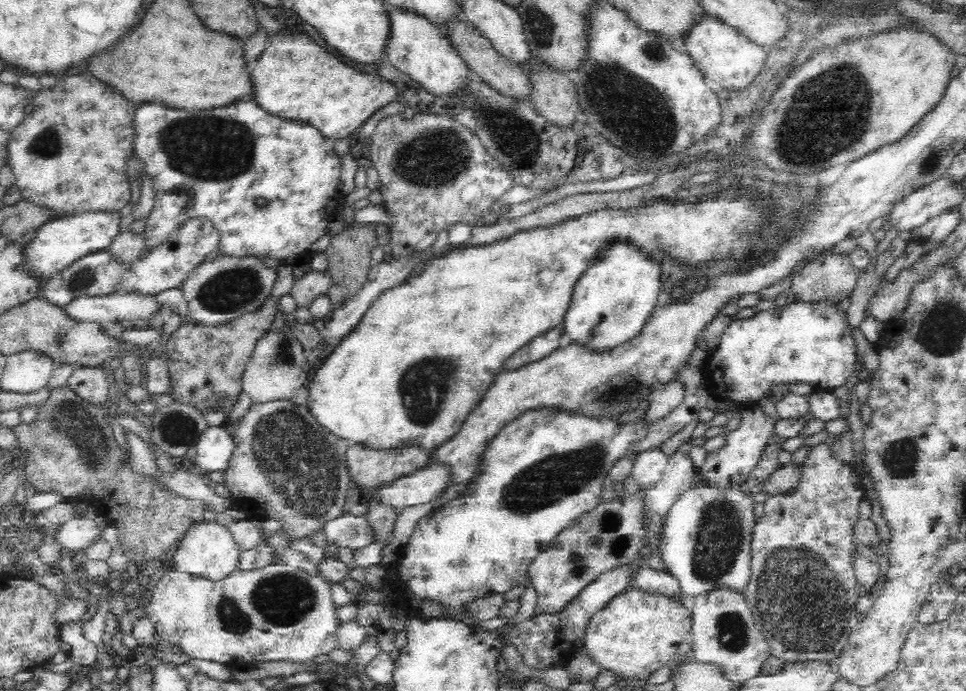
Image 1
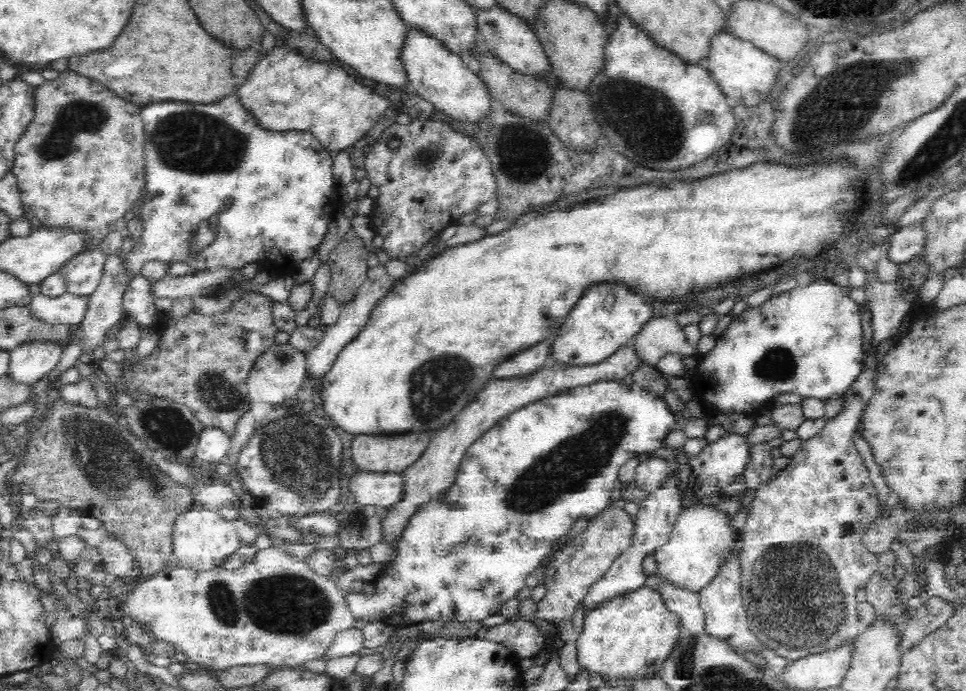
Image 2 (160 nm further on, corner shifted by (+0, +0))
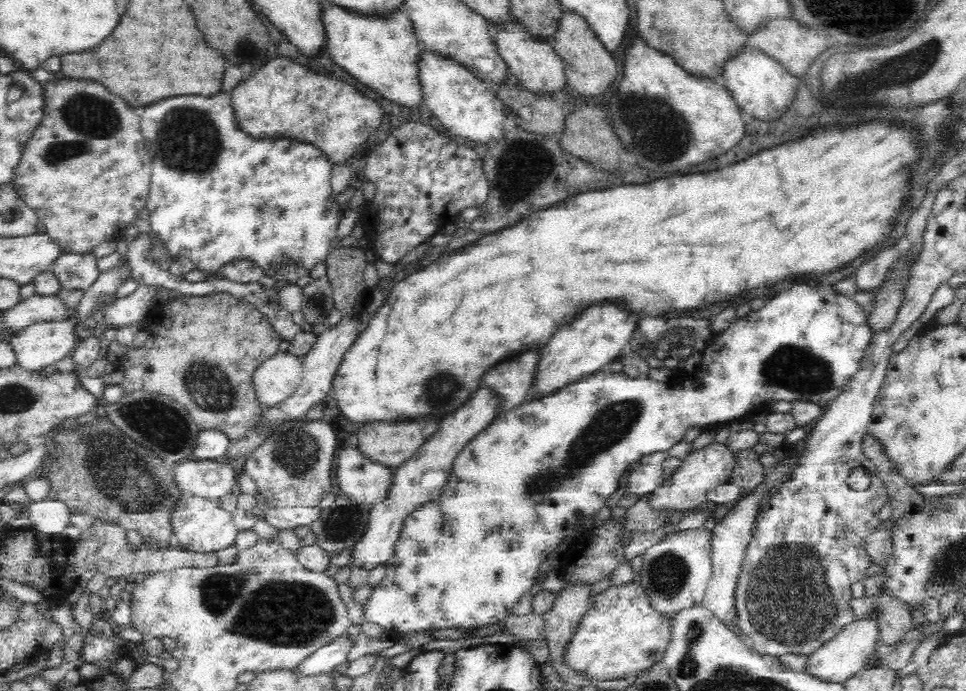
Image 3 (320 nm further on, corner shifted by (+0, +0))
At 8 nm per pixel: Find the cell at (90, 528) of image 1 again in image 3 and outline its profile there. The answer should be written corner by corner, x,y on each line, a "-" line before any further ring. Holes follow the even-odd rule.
44,499
29,502
28,516
33,529
48,535
61,535
70,526
71,510
63,502

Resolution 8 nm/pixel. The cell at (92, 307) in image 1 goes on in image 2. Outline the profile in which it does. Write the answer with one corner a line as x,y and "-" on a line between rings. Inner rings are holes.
67,292
56,298
45,294
33,294
30,309
48,324
80,325
88,310
87,296
74,296

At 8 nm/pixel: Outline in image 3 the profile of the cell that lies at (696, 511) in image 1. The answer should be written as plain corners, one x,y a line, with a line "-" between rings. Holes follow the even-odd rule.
703,525
684,532
668,533
661,543
647,548
642,554
642,570
637,581
649,593
650,604
658,612
671,616
679,609
702,603
707,582
712,574
713,532

